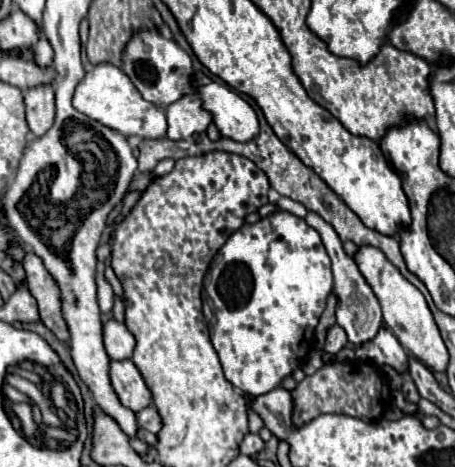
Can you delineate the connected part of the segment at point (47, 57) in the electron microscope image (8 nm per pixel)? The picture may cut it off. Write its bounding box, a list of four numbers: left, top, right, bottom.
[32,36,54,66]

